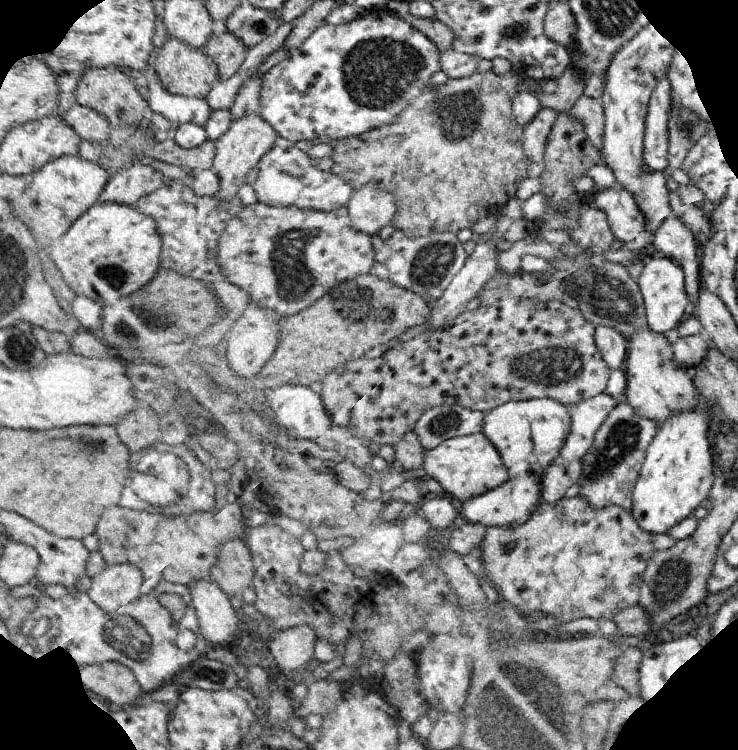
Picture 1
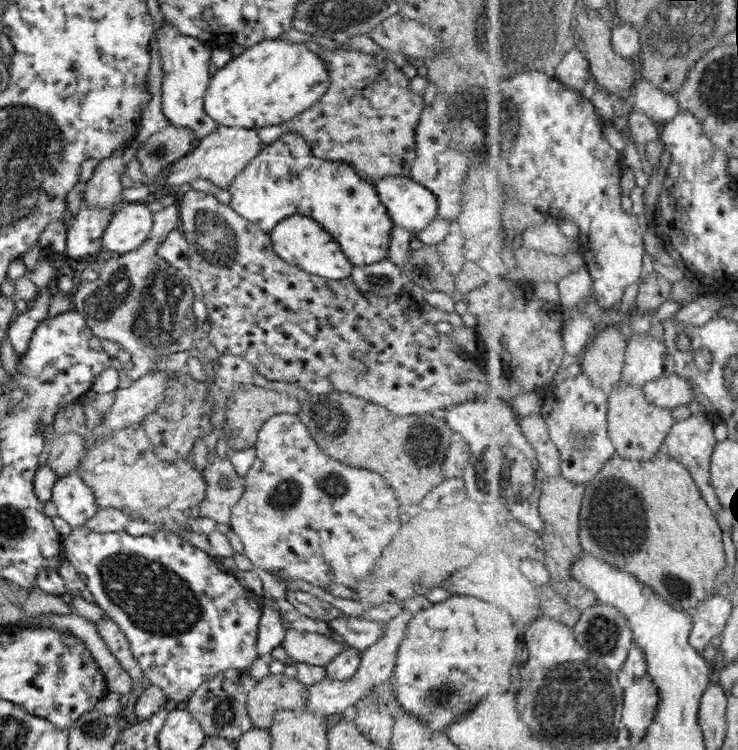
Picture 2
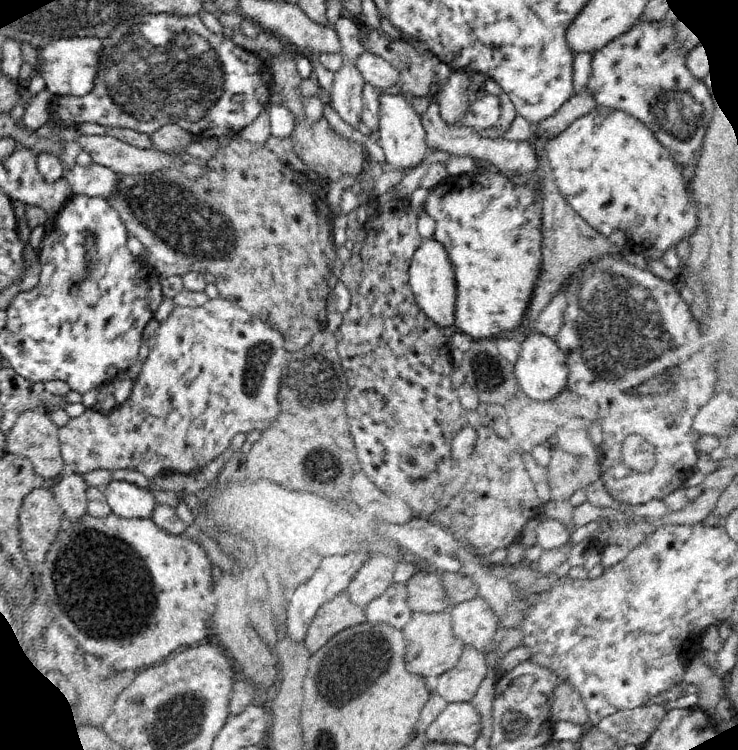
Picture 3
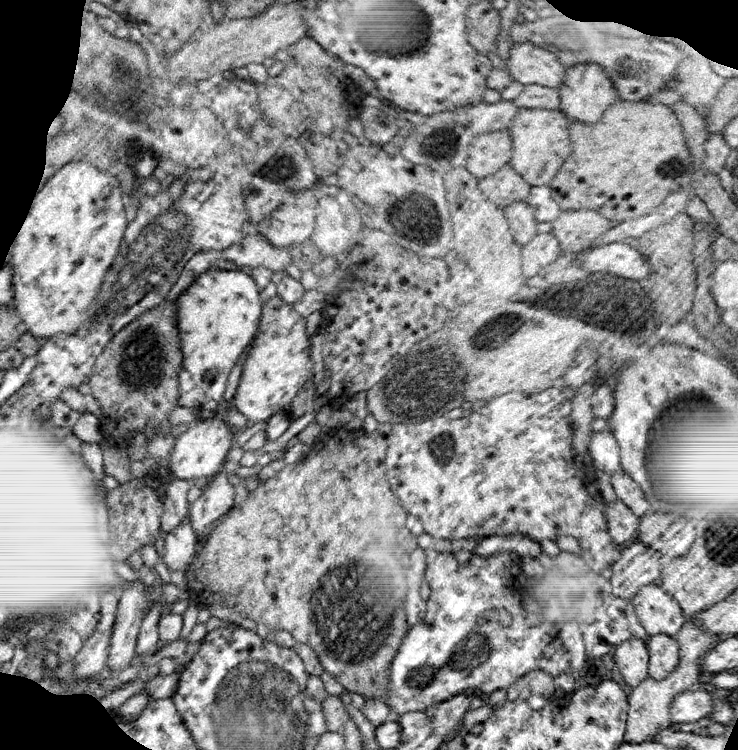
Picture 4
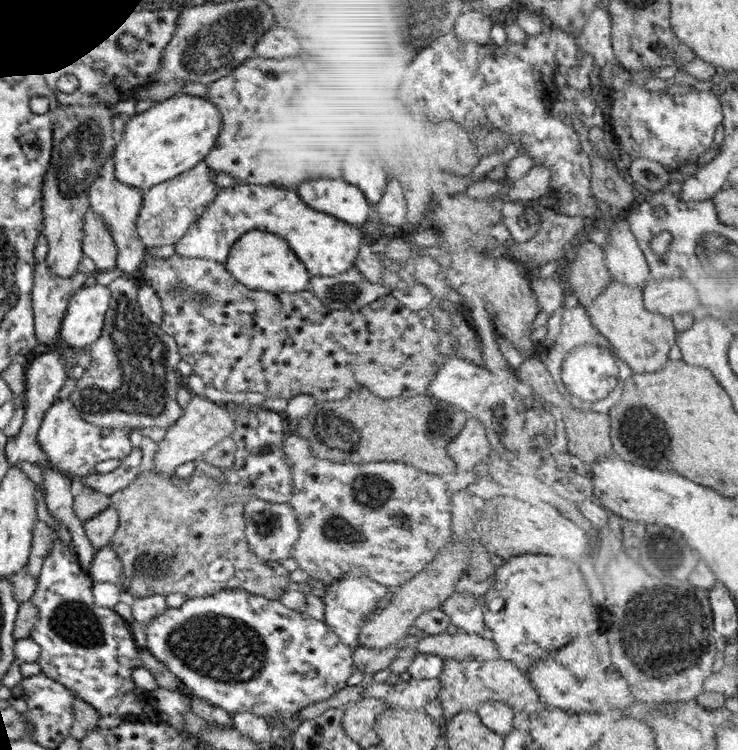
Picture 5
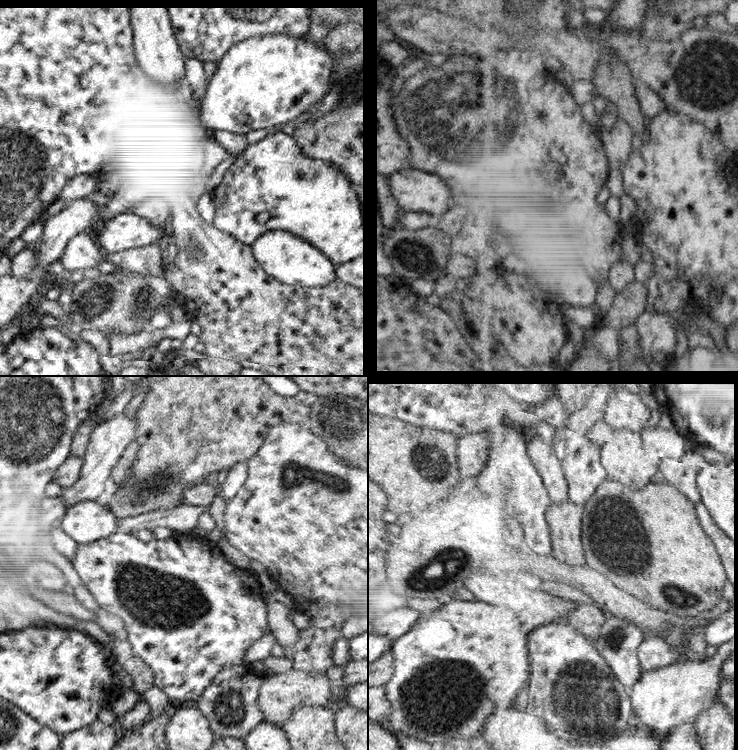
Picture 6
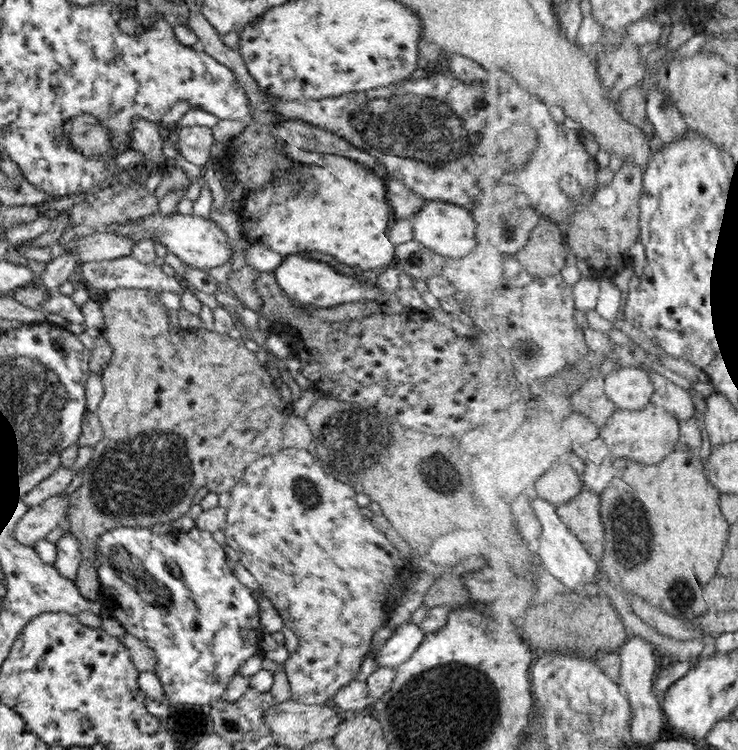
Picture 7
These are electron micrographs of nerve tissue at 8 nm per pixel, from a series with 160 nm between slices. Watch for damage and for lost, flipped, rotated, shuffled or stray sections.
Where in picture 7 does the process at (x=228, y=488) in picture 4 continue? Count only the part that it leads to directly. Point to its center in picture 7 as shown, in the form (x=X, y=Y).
(x=123, y=272)

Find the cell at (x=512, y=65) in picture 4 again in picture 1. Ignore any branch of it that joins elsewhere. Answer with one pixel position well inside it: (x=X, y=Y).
(x=17, y=565)

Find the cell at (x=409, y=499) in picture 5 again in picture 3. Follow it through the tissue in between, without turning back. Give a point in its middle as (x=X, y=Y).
(x=212, y=374)

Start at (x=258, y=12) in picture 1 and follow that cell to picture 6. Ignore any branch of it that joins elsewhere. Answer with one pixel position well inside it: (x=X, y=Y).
(x=230, y=702)

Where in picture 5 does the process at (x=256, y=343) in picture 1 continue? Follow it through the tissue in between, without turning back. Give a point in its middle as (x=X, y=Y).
(x=470, y=448)

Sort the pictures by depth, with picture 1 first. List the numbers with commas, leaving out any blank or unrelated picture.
1, 5, 2, 6, 3, 7, 4

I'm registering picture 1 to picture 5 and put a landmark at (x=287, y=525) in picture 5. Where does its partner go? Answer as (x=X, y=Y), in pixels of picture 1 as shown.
(x=368, y=211)

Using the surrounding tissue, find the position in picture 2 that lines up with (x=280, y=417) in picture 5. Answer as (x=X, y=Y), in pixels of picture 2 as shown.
(x=271, y=388)

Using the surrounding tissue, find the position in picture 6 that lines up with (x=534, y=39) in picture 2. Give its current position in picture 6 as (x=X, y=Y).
(x=527, y=21)

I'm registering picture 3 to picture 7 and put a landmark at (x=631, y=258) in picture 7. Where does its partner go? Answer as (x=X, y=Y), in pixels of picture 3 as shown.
(x=602, y=557)

